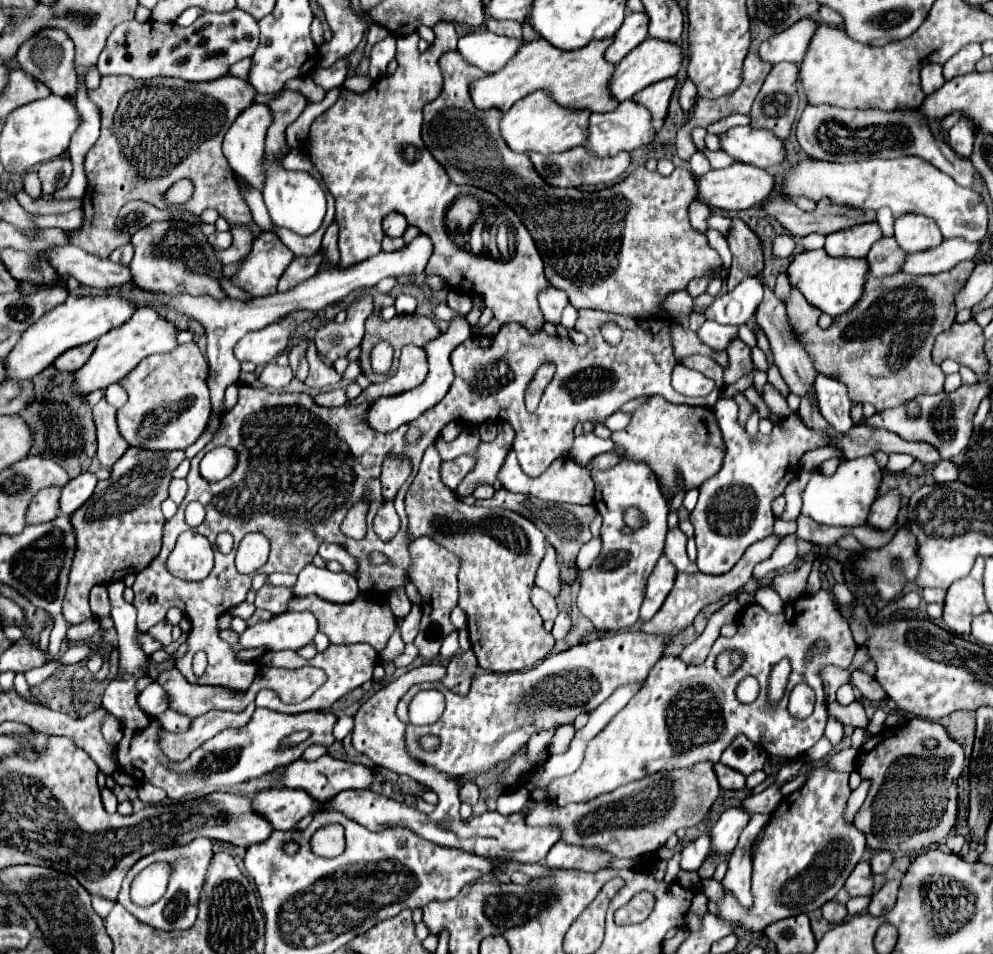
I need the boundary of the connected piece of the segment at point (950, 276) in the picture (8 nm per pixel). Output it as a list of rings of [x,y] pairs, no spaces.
[[[961,261],[951,271],[937,273],[931,277],[907,277],[901,273],[883,279],[869,277],[863,287],[863,297],[847,313],[835,317],[829,329],[821,329],[817,323],[822,315],[821,311],[809,307],[807,301],[803,301],[801,293],[791,287],[791,295],[787,303],[787,323],[793,335],[797,337],[797,341],[807,351],[809,359],[813,361],[817,373],[845,383],[849,391],[849,399],[853,403],[871,403],[877,411],[899,407],[917,395],[937,395],[943,391],[945,375],[941,367],[937,367],[931,361],[931,349],[935,337],[953,325],[957,315],[955,301],[953,301],[955,289],[959,289],[959,285],[967,281],[973,267],[975,261]]]

